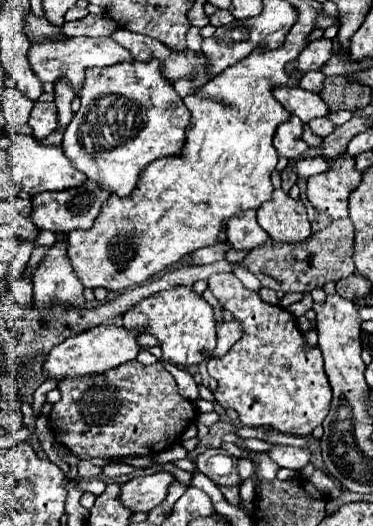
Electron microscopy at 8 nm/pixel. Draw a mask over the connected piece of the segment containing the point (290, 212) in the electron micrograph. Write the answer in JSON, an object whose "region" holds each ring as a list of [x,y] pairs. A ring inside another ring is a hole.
{"region":[[[274,190],[272,200],[258,208],[258,224],[280,242],[302,242],[312,232],[304,202],[292,200],[284,190]]]}

